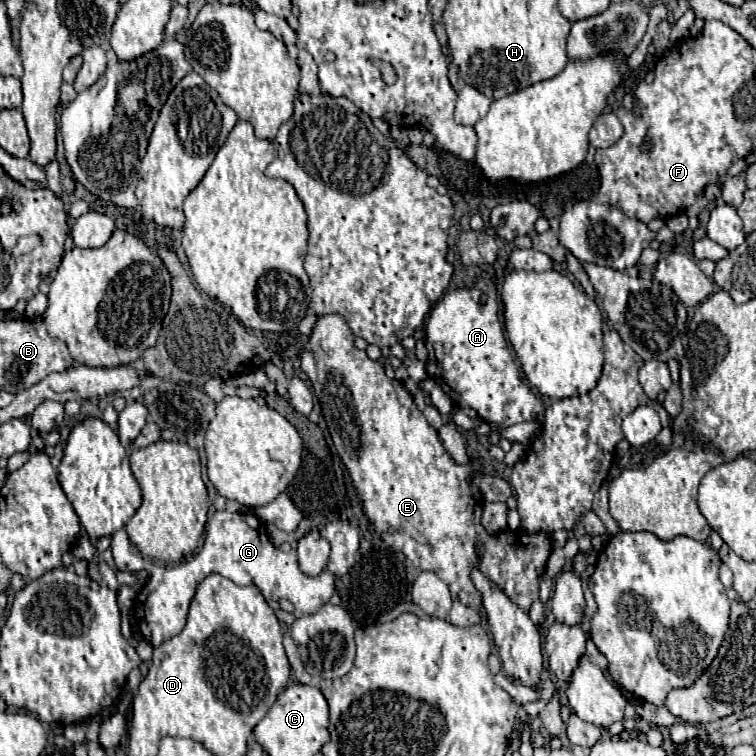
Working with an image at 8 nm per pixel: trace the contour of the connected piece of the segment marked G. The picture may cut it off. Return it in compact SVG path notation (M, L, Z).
M216 510L214 516L210 518L208 530L206 530L206 542L198 552L198 556L194 556L188 562L182 562L180 568L158 566L144 560L142 570L146 570L150 576L135 598L134 615L139 631L154 646L160 646L164 640L172 638L184 628L194 590L210 572L220 572L222 576L230 578L238 586L256 584L262 590L266 600L288 598L296 606L296 618L314 614L334 594L332 572L324 570L316 578L302 574L298 568L296 552L294 550L282 552L280 548L276 548L254 514L240 514L240 512L228 512L228 510Z

